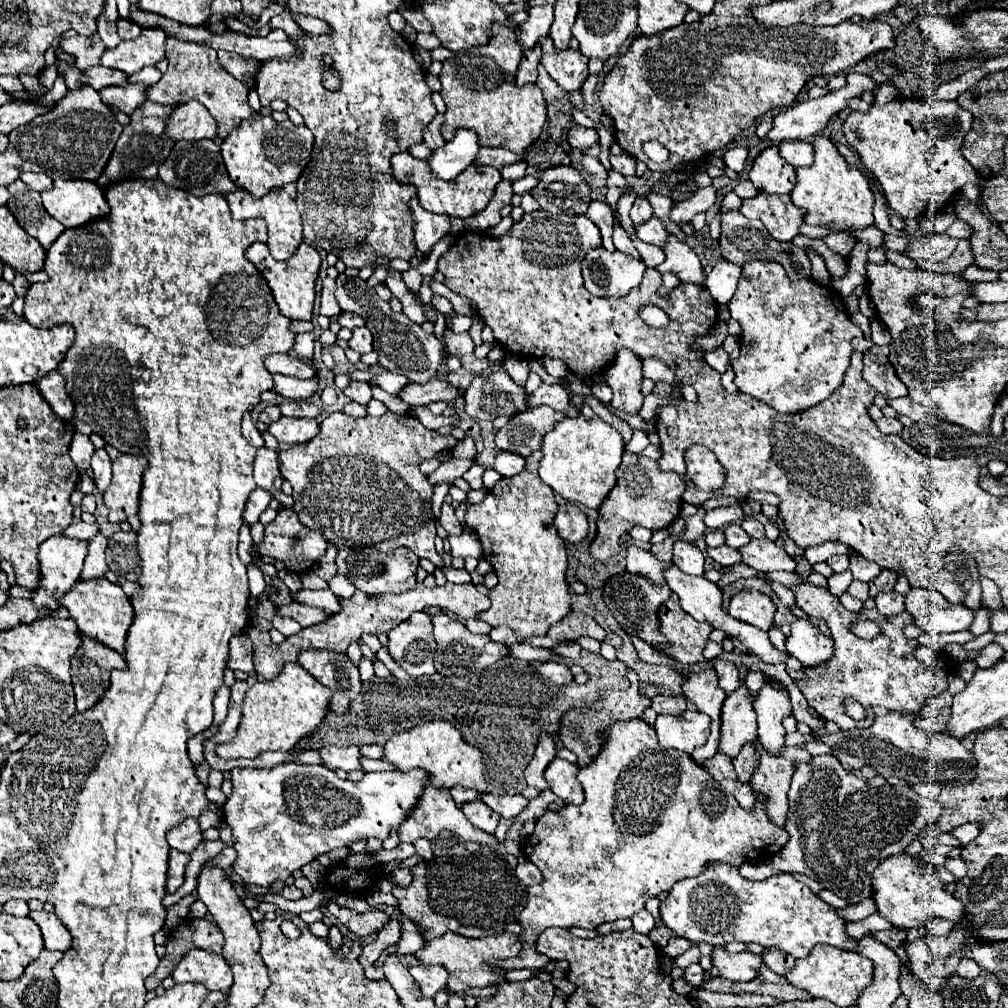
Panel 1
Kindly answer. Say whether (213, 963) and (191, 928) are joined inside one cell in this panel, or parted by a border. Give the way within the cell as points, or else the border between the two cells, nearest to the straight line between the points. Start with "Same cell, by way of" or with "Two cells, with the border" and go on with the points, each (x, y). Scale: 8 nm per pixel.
Two cells, with the border (171, 976), (173, 971), (179, 966), (182, 958), (190, 950), (200, 949), (213, 952), (214, 954), (221, 954)

